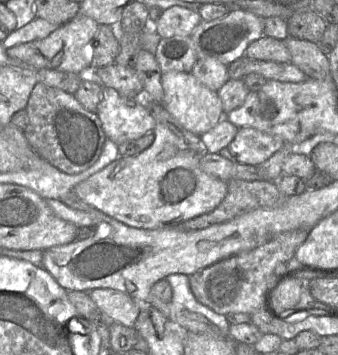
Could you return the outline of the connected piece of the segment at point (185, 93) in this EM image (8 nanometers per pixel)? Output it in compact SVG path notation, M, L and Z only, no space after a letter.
M163 72L161 80L164 89L163 106L188 131L201 136L224 118L218 93L201 84L192 73Z

